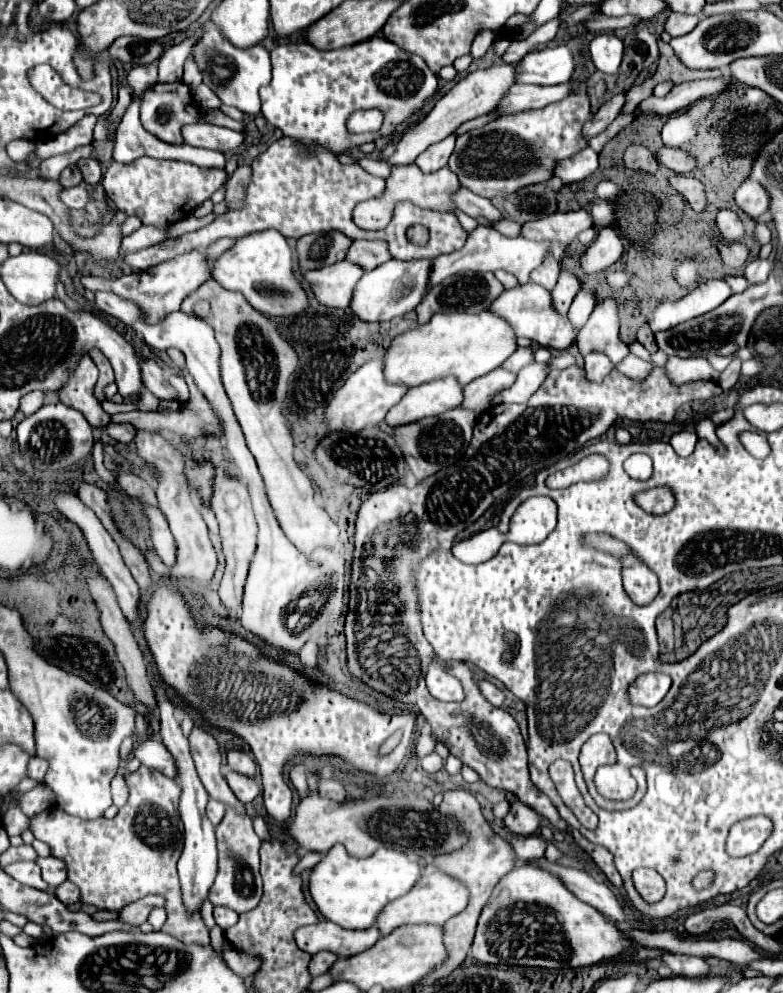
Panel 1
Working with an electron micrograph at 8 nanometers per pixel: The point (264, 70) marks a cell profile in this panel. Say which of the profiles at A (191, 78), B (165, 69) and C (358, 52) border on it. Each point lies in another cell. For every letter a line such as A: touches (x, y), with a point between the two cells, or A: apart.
A: touches (197, 67)
B: touches (194, 41)
C: touches (265, 84)

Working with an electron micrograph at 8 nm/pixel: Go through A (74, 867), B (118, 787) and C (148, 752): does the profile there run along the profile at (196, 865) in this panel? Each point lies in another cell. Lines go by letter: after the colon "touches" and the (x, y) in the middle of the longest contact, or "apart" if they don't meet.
A: touches (181, 852)
B: apart
C: touches (171, 753)

